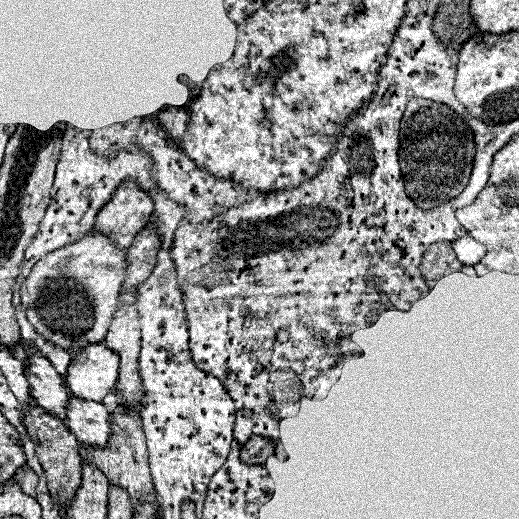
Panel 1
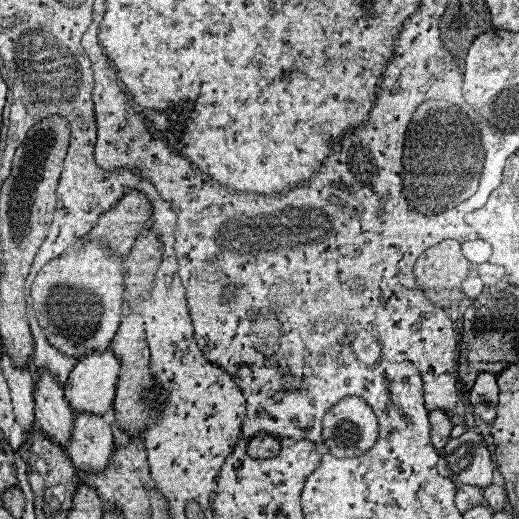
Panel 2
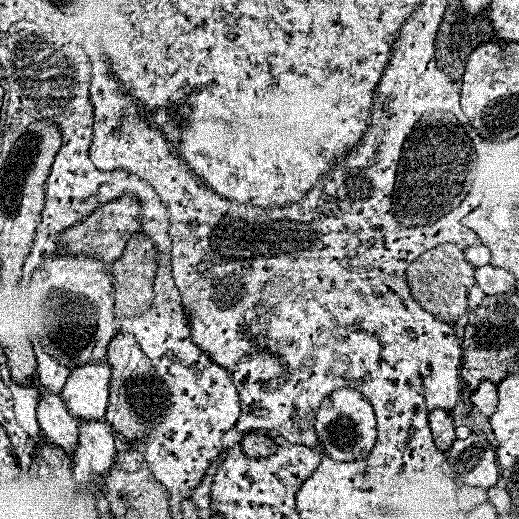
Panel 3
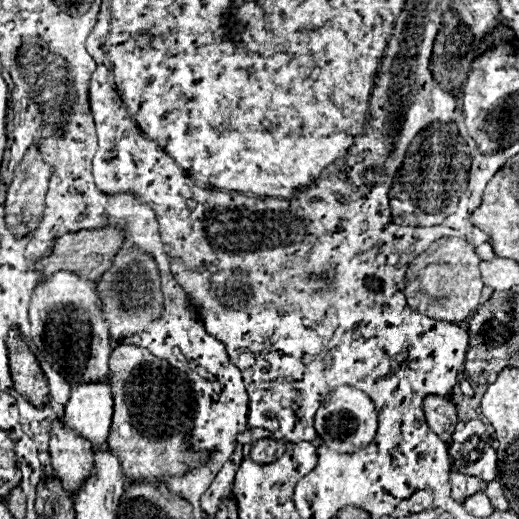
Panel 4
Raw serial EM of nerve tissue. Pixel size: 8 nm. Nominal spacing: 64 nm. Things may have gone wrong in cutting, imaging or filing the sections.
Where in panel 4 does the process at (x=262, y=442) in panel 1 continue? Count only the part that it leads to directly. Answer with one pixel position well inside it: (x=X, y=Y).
(x=265, y=451)

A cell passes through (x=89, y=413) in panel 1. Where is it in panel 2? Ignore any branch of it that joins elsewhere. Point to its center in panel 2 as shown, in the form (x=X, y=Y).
(x=91, y=448)

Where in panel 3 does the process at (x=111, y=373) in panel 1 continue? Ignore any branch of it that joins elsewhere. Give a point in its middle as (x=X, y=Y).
(x=87, y=394)

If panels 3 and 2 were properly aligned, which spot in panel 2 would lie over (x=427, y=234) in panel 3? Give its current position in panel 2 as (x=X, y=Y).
(x=431, y=229)

